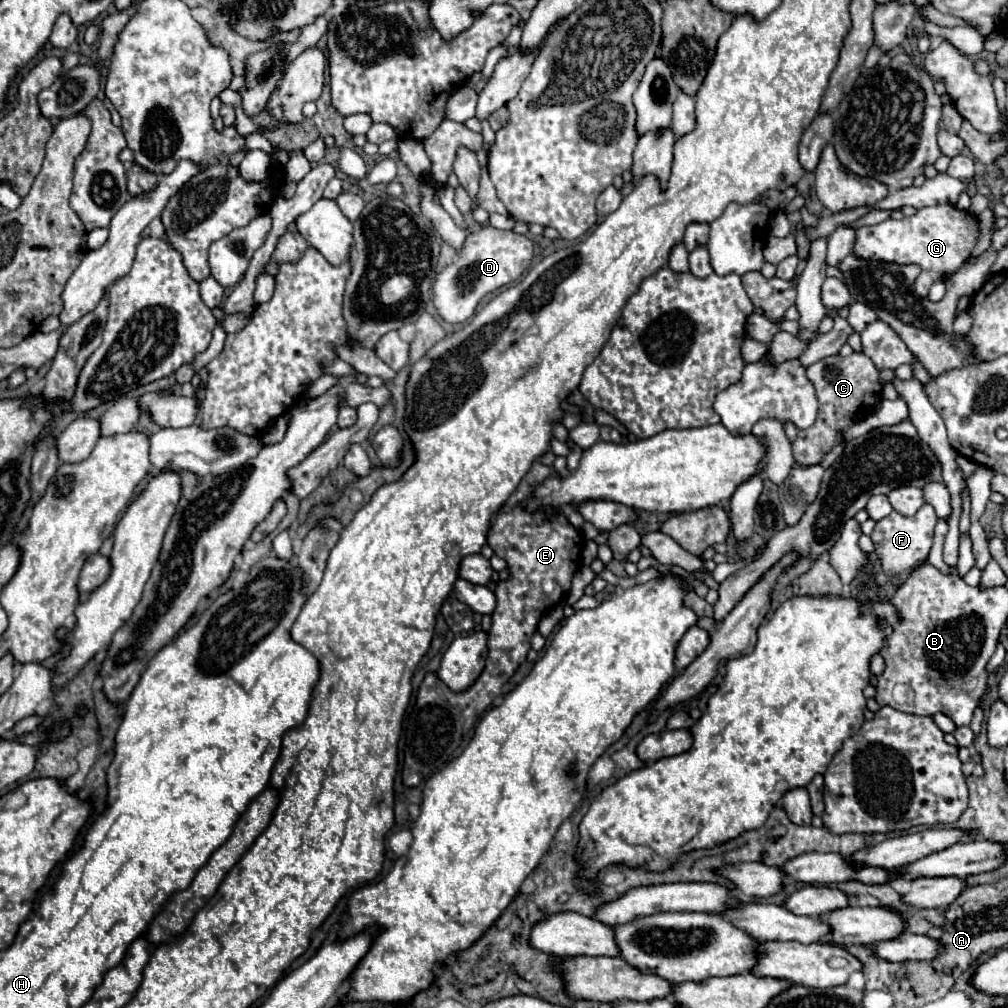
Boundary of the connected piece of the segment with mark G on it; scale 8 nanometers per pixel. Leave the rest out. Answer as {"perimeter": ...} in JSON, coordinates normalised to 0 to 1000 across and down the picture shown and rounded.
{"perimeter":[[[943,201],[914,205],[904,215],[896,215],[894,219],[880,217],[866,225],[854,225],[848,231],[848,253],[856,257],[874,257],[886,261],[912,261],[914,273],[908,279],[908,289],[914,295],[920,295],[922,285],[932,279],[939,277],[953,265],[971,237],[971,223],[967,213],[961,209],[953,209]]]}

